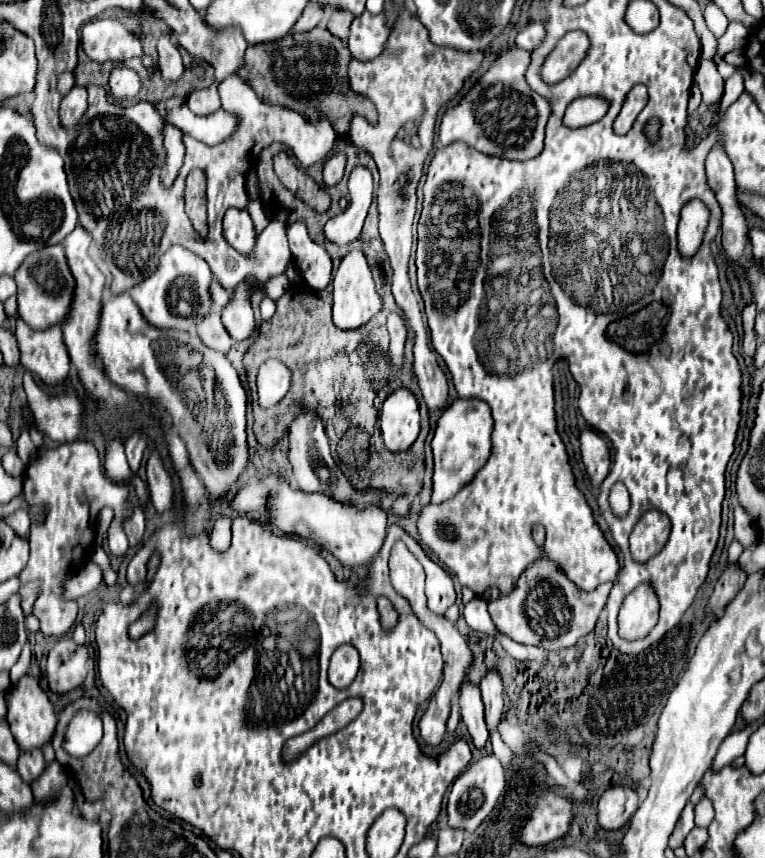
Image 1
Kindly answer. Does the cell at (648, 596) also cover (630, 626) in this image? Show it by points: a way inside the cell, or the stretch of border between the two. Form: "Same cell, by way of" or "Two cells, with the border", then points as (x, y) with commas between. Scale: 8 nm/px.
Same cell, by way of (639, 610)

